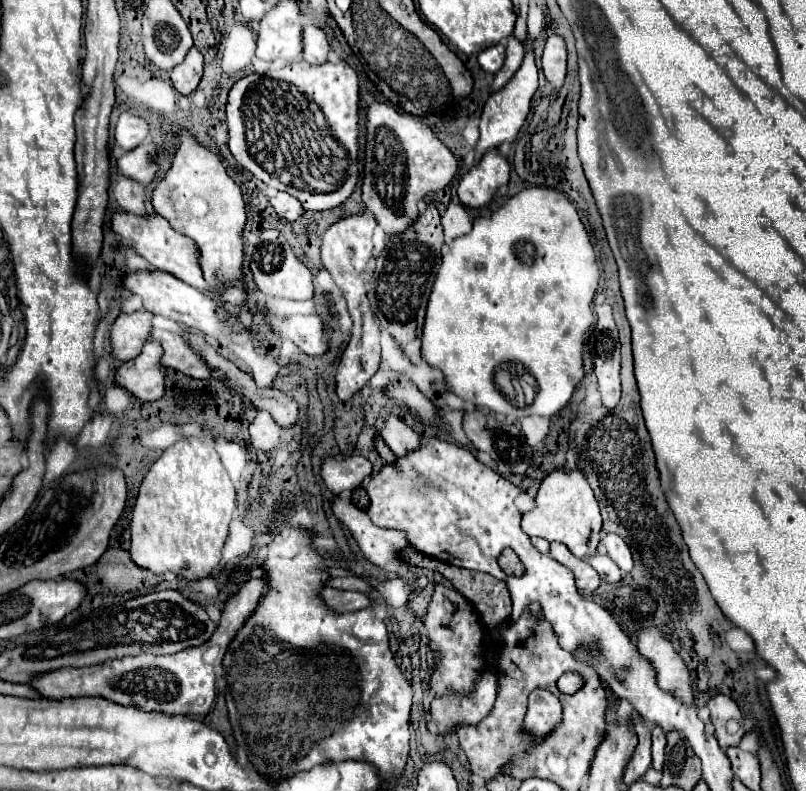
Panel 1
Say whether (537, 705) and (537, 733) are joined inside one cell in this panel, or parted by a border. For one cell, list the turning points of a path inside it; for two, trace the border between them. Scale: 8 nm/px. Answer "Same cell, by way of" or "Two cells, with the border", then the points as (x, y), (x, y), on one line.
Same cell, by way of (533, 716)

